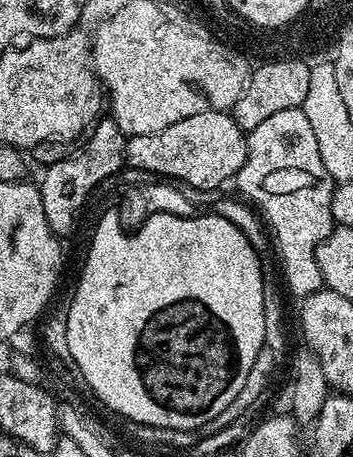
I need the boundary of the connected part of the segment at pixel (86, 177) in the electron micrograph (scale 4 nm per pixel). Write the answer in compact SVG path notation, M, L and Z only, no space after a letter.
M103 117L94 124L90 132L91 140L83 147L83 152L76 159L59 159L43 175L43 183L38 184L41 193L41 205L45 207L45 221L49 221L56 236L63 237L66 231L75 227L75 218L79 210L87 203L91 190L98 183L106 181L110 175L124 170L127 158L127 140L123 130L115 124L114 119Z

